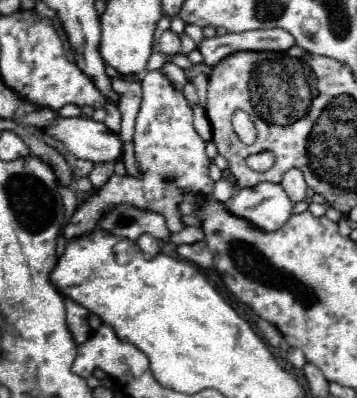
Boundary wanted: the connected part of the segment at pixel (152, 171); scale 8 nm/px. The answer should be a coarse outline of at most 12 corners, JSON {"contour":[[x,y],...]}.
{"contour":[[160,69],[140,83],[134,131],[140,179],[112,179],[62,227],[88,235],[100,211],[162,213],[210,195],[206,143],[184,93]]}

